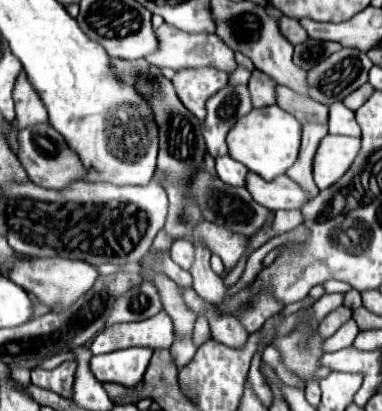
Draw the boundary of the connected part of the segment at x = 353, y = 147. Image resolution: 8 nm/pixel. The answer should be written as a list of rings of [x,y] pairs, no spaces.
[[[328,134],[314,156],[314,182],[320,190],[336,184],[354,164],[354,158],[360,152],[360,138],[350,136],[332,136]]]

